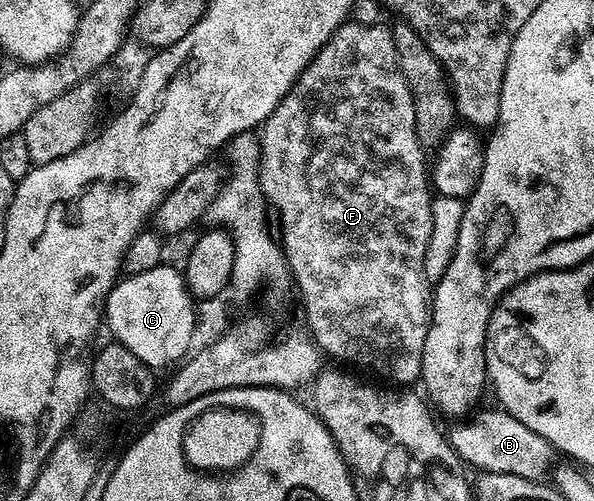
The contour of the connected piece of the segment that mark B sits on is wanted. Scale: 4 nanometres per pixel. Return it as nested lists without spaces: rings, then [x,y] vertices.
[[[499,407],[494,408],[487,409],[484,413],[475,413],[468,421],[456,420],[459,422],[452,427],[451,433],[449,429],[449,440],[459,460],[472,470],[479,469],[483,473],[504,473],[539,481],[547,460],[553,456],[551,446],[545,439],[541,439],[541,435],[529,431],[525,423],[513,419],[511,413]]]

